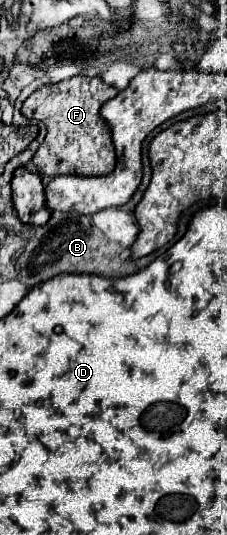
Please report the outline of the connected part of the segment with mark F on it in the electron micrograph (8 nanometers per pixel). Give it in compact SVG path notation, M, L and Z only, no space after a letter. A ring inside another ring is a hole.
M77 75L57 85L45 85L25 99L21 113L43 121L47 127L47 137L33 157L39 175L107 175L115 169L117 155L111 141L111 131L101 119L99 109L117 93L119 91L107 85L101 77Z

